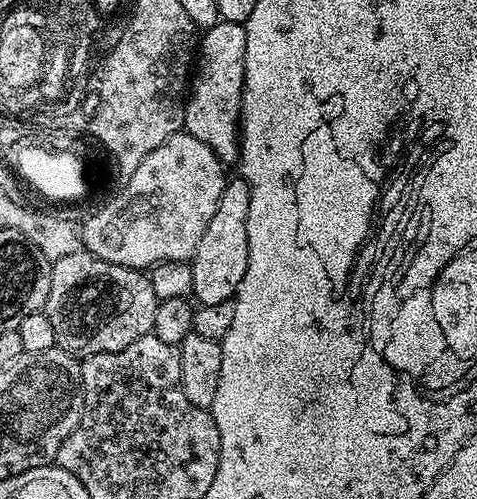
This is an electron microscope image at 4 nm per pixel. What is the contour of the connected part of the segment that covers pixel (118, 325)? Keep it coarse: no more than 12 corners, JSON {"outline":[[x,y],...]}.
{"outline":[[82,248],[53,262],[43,313],[60,349],[119,352],[150,333],[148,273]]}

